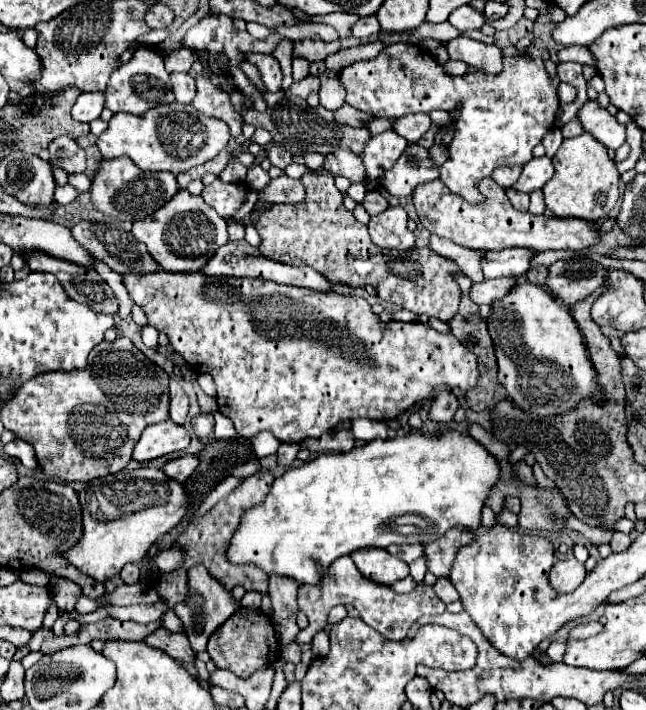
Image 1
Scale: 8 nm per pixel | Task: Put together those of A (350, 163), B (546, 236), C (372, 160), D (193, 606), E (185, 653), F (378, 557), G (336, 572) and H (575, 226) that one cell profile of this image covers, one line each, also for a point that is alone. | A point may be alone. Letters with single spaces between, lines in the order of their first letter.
A
B H
C
D
E
F
G

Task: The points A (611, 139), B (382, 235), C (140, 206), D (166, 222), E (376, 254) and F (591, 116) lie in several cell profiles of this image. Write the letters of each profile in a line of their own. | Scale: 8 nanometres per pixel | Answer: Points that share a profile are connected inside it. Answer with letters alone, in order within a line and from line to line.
A F
B
C
D
E

